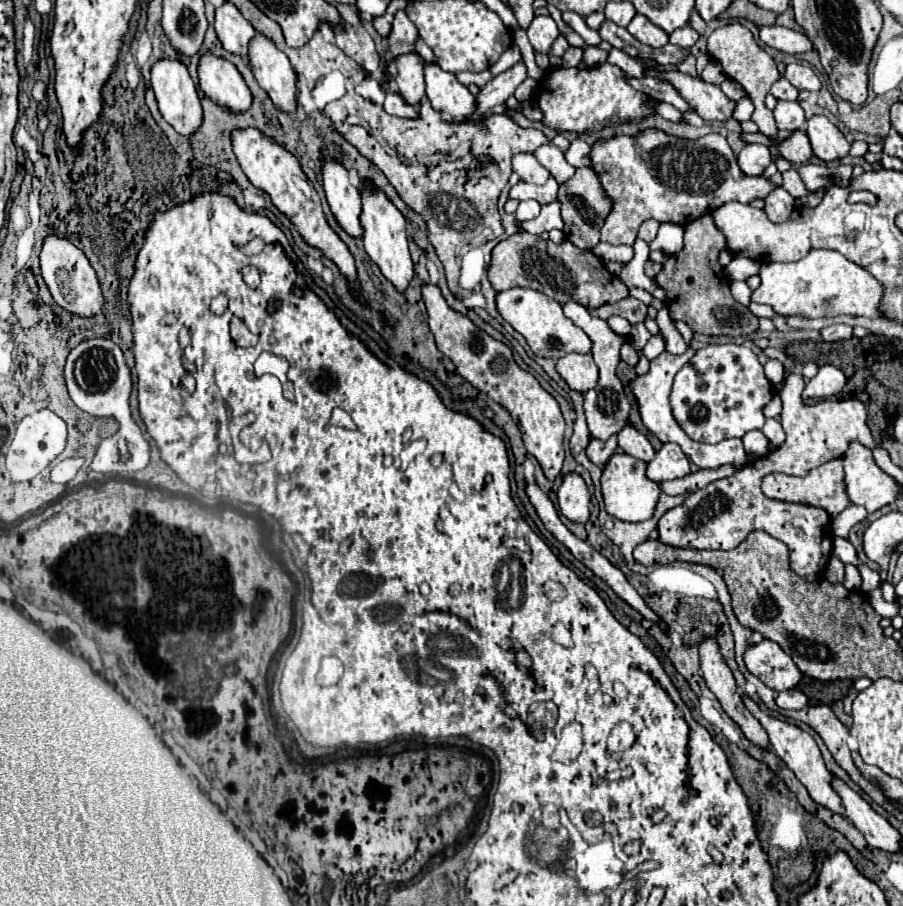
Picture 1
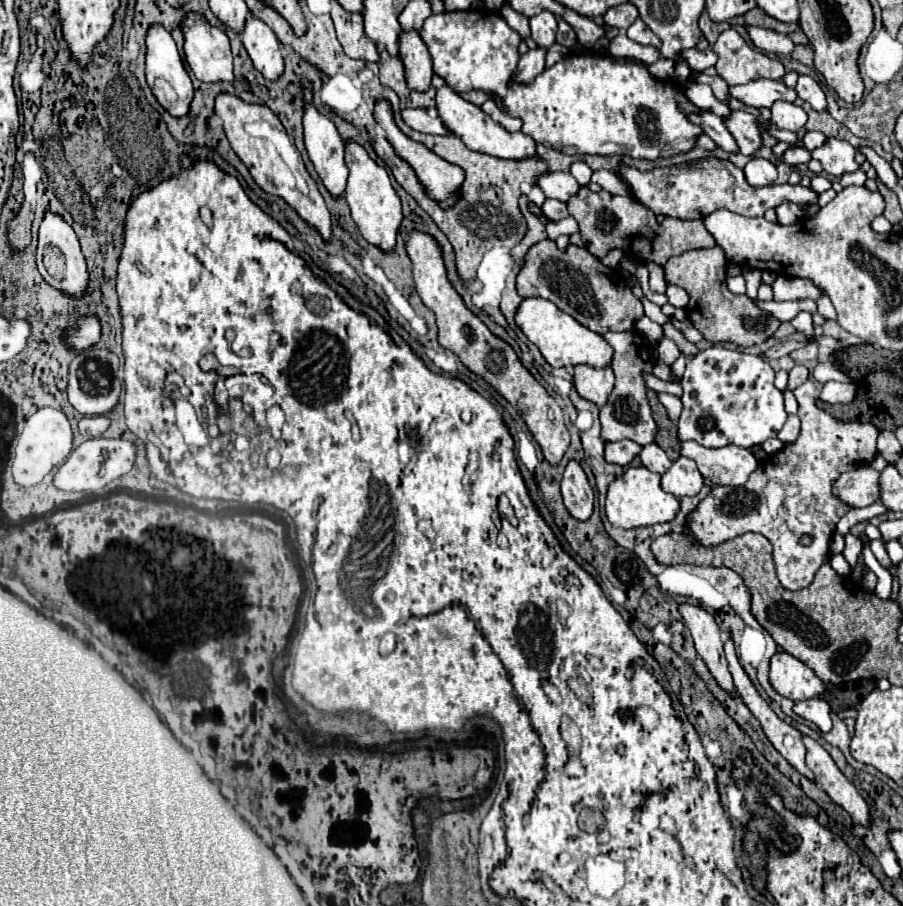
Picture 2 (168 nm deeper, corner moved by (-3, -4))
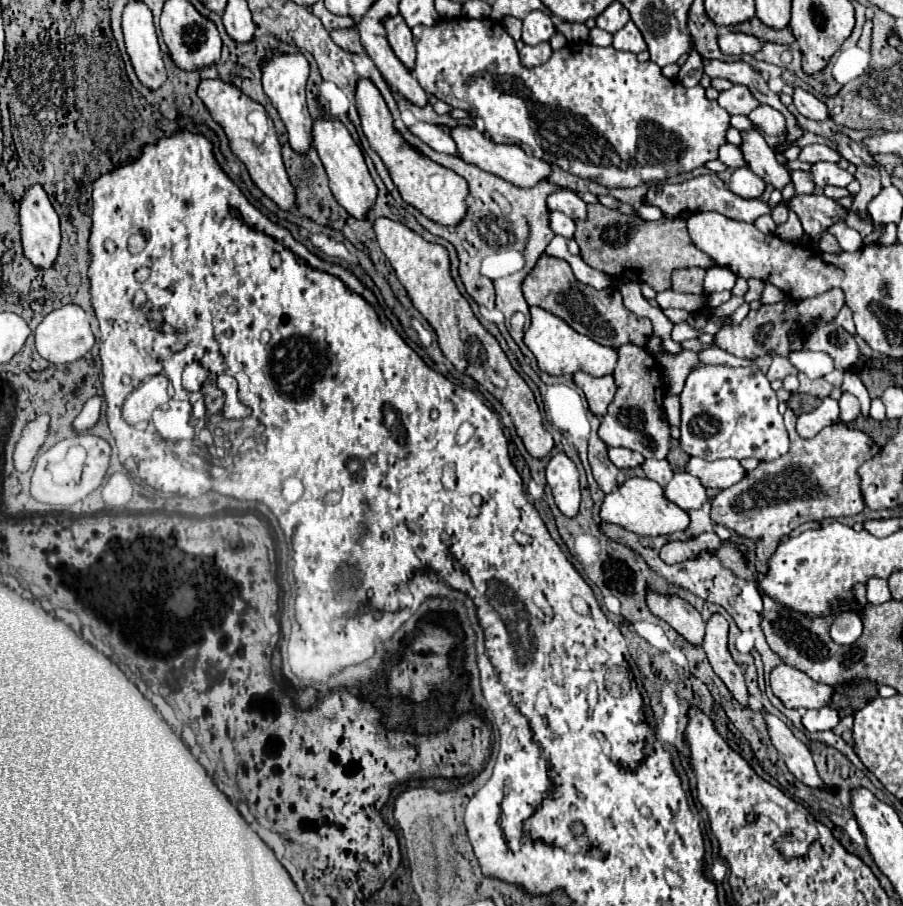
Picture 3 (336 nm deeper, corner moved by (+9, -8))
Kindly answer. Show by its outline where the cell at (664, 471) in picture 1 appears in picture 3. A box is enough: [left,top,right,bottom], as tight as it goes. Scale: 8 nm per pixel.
[664,472,708,510]

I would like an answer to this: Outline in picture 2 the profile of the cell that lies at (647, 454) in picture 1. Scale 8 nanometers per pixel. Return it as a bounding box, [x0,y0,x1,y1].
[638,444,672,474]

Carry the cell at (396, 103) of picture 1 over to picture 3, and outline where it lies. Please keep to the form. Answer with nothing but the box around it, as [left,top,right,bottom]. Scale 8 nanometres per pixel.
[410,122,458,156]

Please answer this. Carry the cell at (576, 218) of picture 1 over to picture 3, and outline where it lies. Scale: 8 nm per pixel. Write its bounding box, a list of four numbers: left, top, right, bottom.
[576,204,714,292]

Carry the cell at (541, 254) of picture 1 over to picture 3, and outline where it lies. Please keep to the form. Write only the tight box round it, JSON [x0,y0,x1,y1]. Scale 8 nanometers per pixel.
[522,254,652,350]

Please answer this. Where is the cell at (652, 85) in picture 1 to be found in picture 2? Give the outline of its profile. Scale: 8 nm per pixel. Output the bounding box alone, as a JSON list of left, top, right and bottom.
[690,110,738,152]

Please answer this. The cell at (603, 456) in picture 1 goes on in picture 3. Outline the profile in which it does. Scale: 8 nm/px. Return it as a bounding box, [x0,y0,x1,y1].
[608,448,644,468]

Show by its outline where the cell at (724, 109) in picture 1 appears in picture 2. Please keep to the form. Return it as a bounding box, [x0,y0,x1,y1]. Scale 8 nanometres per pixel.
[724,110,760,156]

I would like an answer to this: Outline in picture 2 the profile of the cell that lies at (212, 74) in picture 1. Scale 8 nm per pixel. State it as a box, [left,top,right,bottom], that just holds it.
[184,14,234,82]

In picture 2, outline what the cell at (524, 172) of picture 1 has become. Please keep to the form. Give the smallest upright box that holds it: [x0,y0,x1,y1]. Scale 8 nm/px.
[536,172,580,202]

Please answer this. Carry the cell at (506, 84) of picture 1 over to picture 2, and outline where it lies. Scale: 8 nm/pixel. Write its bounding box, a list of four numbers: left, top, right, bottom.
[514,48,546,84]

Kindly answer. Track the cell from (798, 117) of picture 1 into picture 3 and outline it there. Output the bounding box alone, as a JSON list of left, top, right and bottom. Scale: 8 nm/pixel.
[748,106,786,136]

